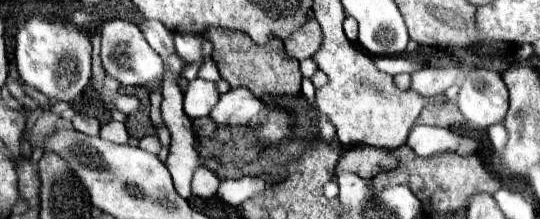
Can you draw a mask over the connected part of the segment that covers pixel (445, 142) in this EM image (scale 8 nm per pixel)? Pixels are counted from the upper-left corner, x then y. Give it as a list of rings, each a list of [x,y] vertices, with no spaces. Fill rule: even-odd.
[[[414,126],[406,144],[418,156],[434,156],[442,152],[456,152],[460,142],[462,134],[456,130],[438,126]]]

